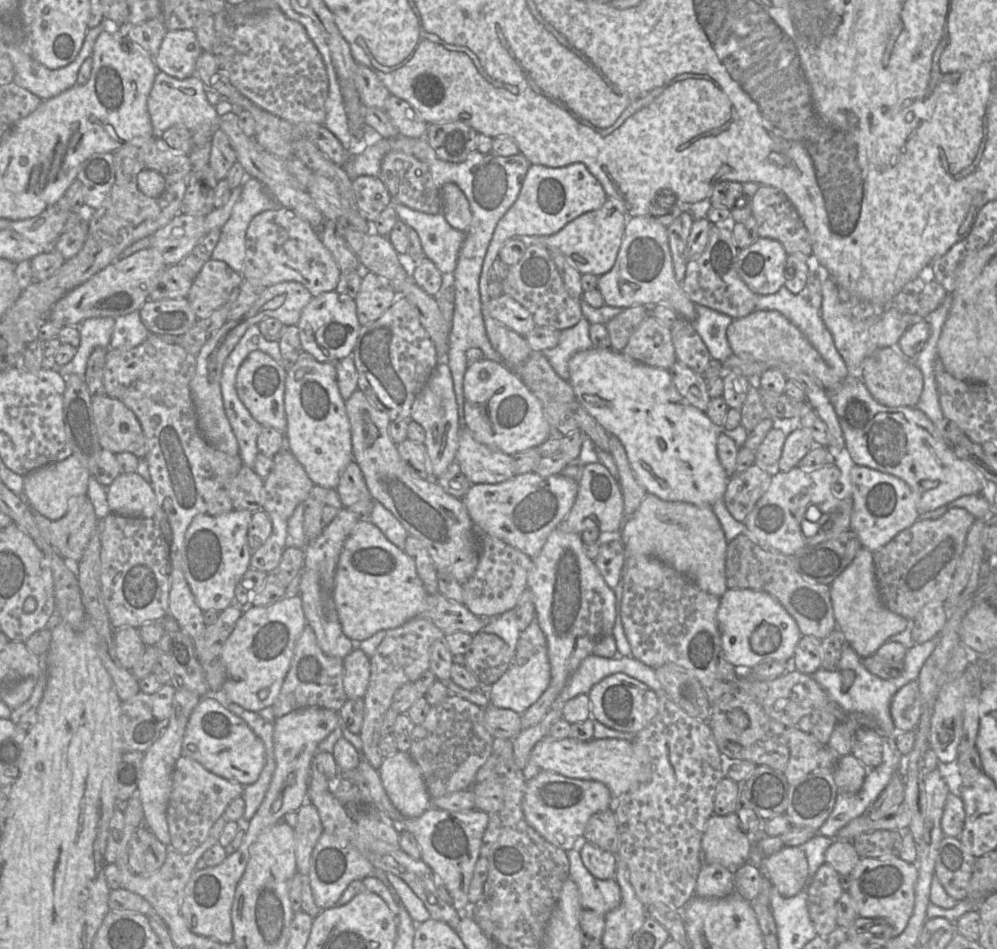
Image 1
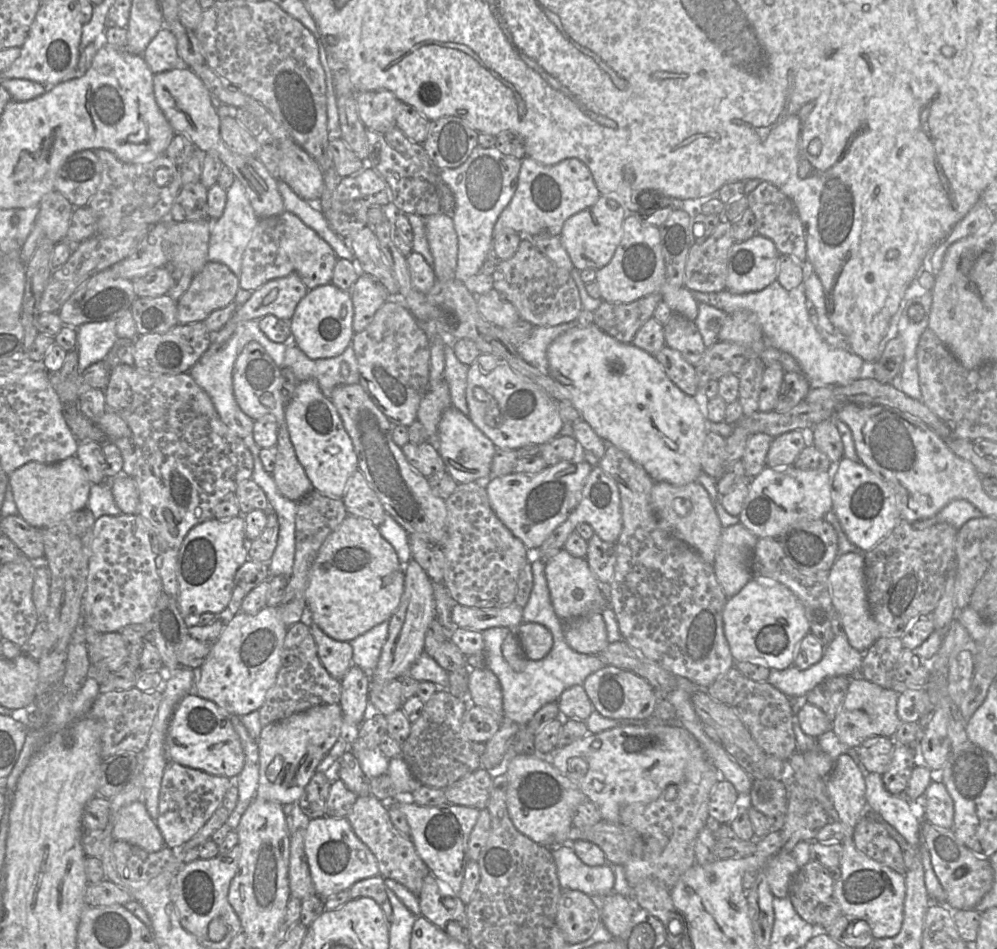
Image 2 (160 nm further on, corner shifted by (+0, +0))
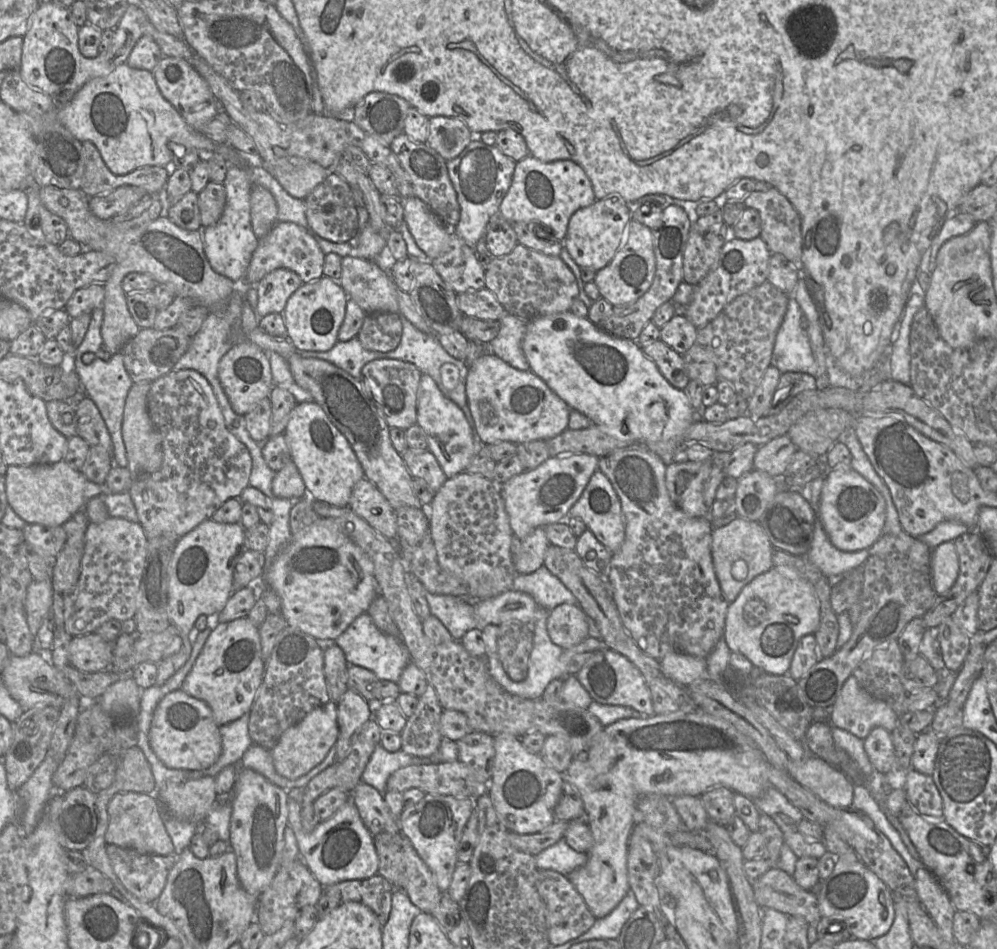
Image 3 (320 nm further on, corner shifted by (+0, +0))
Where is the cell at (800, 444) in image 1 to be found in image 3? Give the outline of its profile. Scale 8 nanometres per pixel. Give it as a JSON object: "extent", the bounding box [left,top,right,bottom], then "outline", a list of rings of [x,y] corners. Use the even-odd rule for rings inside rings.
{"extent":[754,435,798,477],"outline":[[[787,435],[776,437],[758,446],[754,456],[754,469],[764,471],[773,477],[783,477],[797,450],[798,448]]]}

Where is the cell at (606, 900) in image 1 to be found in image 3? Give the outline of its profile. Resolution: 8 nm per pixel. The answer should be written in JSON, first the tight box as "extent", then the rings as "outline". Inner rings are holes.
{"extent":[535,839,587,876],"outline":[[[564,839],[535,855],[539,869],[557,871],[565,876],[587,862],[587,853],[572,849]]]}

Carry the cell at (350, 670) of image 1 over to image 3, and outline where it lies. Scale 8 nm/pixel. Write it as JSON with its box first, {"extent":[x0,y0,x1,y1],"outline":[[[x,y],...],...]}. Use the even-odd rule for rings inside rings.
{"extent":[337,688,375,738],"outline":[[[348,688],[337,703],[339,736],[351,738],[373,717],[375,706],[357,691]]]}

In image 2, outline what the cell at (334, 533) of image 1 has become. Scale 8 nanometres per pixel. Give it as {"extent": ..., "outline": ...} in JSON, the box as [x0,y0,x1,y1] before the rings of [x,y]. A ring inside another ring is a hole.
{"extent":[310,620,353,680],"outline":[[[311,620],[310,629],[322,665],[333,678],[342,680],[353,665],[352,646],[349,642],[332,639]]]}

